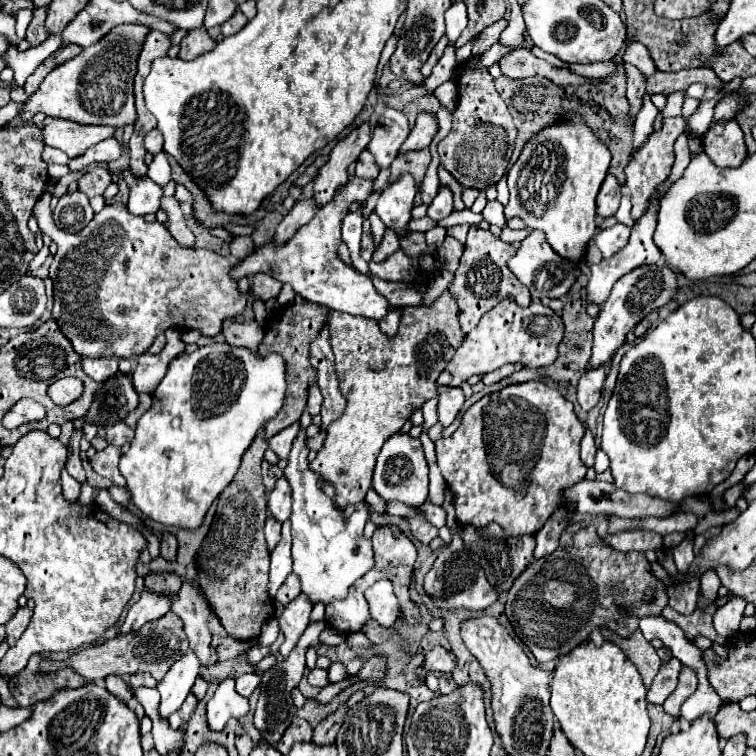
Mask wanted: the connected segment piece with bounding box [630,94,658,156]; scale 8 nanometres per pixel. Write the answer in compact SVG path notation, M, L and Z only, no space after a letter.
M644 94L644 106L642 110L638 112L636 116L636 122L634 122L634 142L632 142L632 150L630 150L630 156L634 156L634 152L644 144L644 140L648 140L648 136L652 134L652 122L654 118L658 116L658 110L656 106L652 106L650 102L650 96Z

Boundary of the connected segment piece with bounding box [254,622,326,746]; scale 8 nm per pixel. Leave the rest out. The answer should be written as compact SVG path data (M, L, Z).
M314 622L306 628L306 632L300 636L298 644L294 646L292 654L288 658L280 658L272 668L268 668L262 676L260 676L260 696L258 696L258 704L256 704L256 712L254 712L254 728L260 730L264 744L278 744L278 740L282 738L284 730L288 728L288 724L292 722L292 718L296 716L296 708L292 704L292 690L298 686L300 678L304 676L304 656L306 650L318 644L318 636L324 630L326 622Z

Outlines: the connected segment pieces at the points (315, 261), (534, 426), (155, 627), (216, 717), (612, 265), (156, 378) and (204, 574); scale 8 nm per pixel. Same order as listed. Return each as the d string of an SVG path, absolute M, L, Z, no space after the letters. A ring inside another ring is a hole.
M352 178L344 188L338 190L338 194L334 196L334 200L330 204L316 210L316 216L306 226L302 226L294 234L294 238L288 240L288 244L276 248L272 242L268 242L268 244L256 248L248 258L244 258L242 262L238 262L232 268L232 278L236 278L236 280L242 276L252 278L258 272L266 272L266 274L274 276L276 280L290 284L294 288L294 292L308 302L328 306L328 310L340 310L340 312L348 312L354 316L380 320L386 314L388 300L374 290L368 276L346 266L336 256L336 246L340 242L342 218L348 214L348 206L354 200L362 202L368 198L370 186L372 186L370 180Z
M542 382L506 386L498 396L490 394L472 404L462 416L460 428L448 440L436 440L438 466L454 494L456 520L474 528L486 528L490 522L496 522L502 526L504 536L524 536L536 534L558 508L574 512L564 502L564 490L586 476L586 466L580 460L584 430L586 426L574 414L572 402Z
M168 612L162 618L144 624L138 632L116 636L98 646L88 646L88 648L72 654L68 660L62 660L62 662L44 660L40 664L40 674L50 674L56 670L72 668L76 674L88 678L90 682L96 682L110 674L126 678L136 672L150 672L160 682L164 678L164 674L168 672L168 668L172 666L172 662L176 662L176 658L182 658L186 652L188 652L188 640L184 638L182 622L180 622L180 618L176 618L176 614Z
M234 678L222 680L216 694L206 706L206 724L208 730L220 732L230 720L238 720L248 714L248 698L240 696L234 690Z
M654 196L650 198L650 208L648 208L648 212L634 224L634 228L632 228L632 234L630 234L630 242L618 252L618 254L614 254L612 258L606 258L606 260L602 260L600 264L592 264L590 266L590 276L588 276L588 284L586 284L586 300L588 300L588 304L602 304L608 296L610 296L610 290L612 290L612 286L624 276L624 274L628 274L630 270L634 270L634 268L638 268L638 266L646 266L646 264L656 264L660 258L662 258L662 254L660 254L660 250L656 248L656 244L654 244L654 240L652 240L652 234L654 234L654 230L656 230L656 212L658 212L658 202L654 200Z
M168 330L166 332L166 348L158 354L144 354L138 358L138 364L132 372L132 386L140 392L152 394L156 390L156 386L162 382L164 372L168 370L170 362L180 356L184 352L184 344L180 340L180 332L178 330Z
M260 430L260 434L256 434L256 438L252 440L252 446L248 446L248 450L244 452L236 478L220 494L210 532L196 554L198 584L228 636L236 640L258 638L262 622L268 620L274 612L272 600L266 590L270 554L264 540L264 522L268 514L266 490L260 474L260 462L266 448L268 444L264 440L264 432Z

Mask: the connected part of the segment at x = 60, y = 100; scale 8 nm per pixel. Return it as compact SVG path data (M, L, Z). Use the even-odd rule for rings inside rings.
M144 24L114 26L96 44L84 48L80 56L54 68L36 94L26 102L26 110L20 114L22 122L28 122L36 112L46 112L50 118L64 118L78 124L100 124L112 128L134 126L134 76L136 58L140 56L146 34L150 32Z

